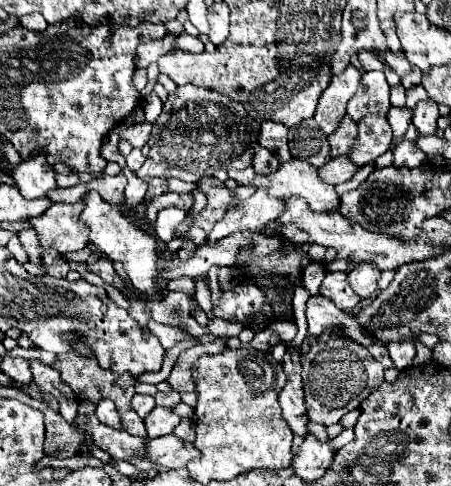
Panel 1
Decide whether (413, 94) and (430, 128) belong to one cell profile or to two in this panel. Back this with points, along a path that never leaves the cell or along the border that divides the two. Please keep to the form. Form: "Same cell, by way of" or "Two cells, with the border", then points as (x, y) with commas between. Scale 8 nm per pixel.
Two cells, with the border (413, 109), (414, 106), (417, 106), (418, 102), (427, 102), (428, 100), (431, 100)

